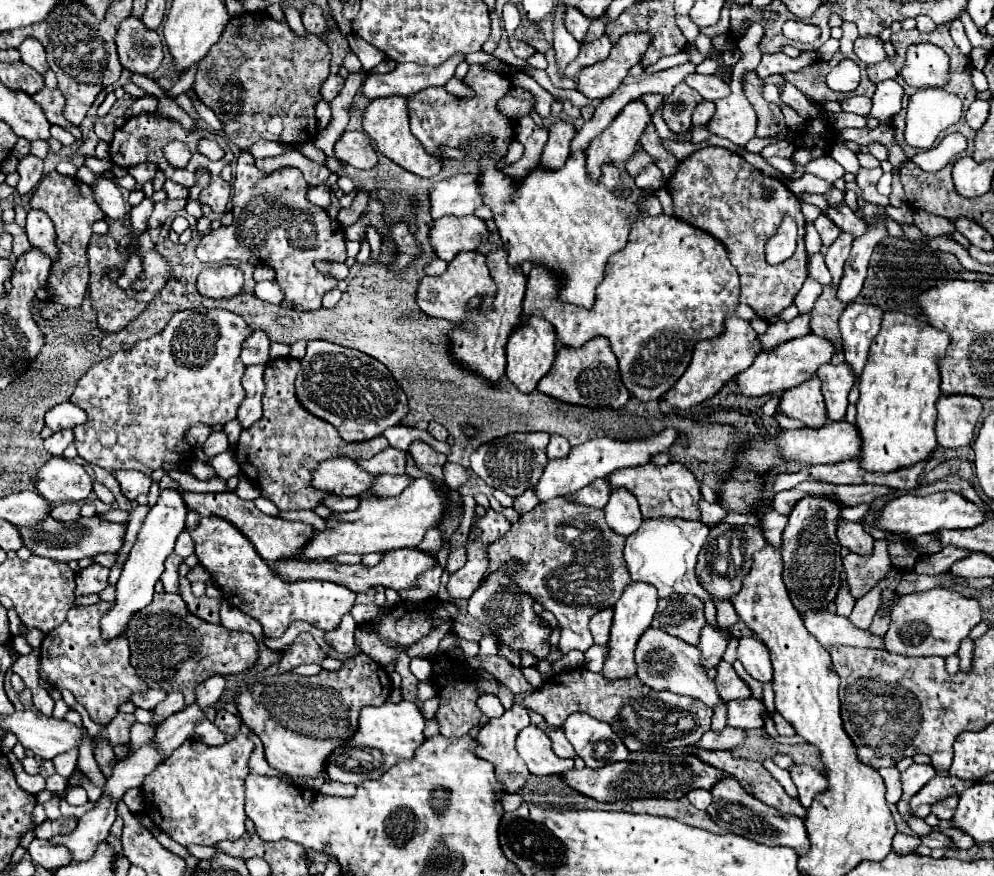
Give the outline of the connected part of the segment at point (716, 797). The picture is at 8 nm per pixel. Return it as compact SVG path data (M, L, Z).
M721 778L711 788L711 794L713 794L713 802L707 808L707 812L711 814L715 824L719 824L723 830L733 832L737 836L751 838L751 840L755 840L759 844L765 844L765 846L787 846L787 848L793 848L799 856L803 856L807 852L809 840L807 840L807 832L805 832L803 820L797 818L797 816L791 816L791 814L785 816L779 810L763 804L755 796L747 794L743 790L743 786L735 778Z

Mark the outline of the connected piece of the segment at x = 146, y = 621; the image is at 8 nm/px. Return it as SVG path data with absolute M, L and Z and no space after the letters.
M155 594L153 602L143 608L143 612L135 614L135 620L131 620L131 632L127 634L129 648L131 648L131 666L137 670L137 674L145 680L149 688L157 690L179 690L185 696L185 706L191 706L195 702L195 686L211 678L213 674L237 674L253 666L259 658L259 646L251 632L231 632L217 624L207 624L199 620L197 616L191 616L187 612L183 600L179 594Z

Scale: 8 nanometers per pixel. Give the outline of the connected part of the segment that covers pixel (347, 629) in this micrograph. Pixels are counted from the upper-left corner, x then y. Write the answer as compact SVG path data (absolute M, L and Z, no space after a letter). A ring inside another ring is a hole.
M345 614L343 616L343 622L325 634L325 642L335 648L337 652L343 652L347 656L353 656L355 654L355 640L353 640L353 632L355 632L355 620L351 614Z

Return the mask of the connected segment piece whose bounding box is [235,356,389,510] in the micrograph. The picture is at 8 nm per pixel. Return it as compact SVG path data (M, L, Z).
M277 358L265 366L265 392L263 392L263 418L251 428L243 430L235 450L235 460L241 472L253 480L261 496L271 500L279 510L313 510L321 504L323 492L313 492L311 488L311 468L319 460L333 456L347 456L353 460L371 458L383 452L389 446L385 436L365 440L361 444L341 444L341 436L325 424L323 420L311 416L305 408L299 408L295 400L295 376L299 372L299 360L295 358Z

